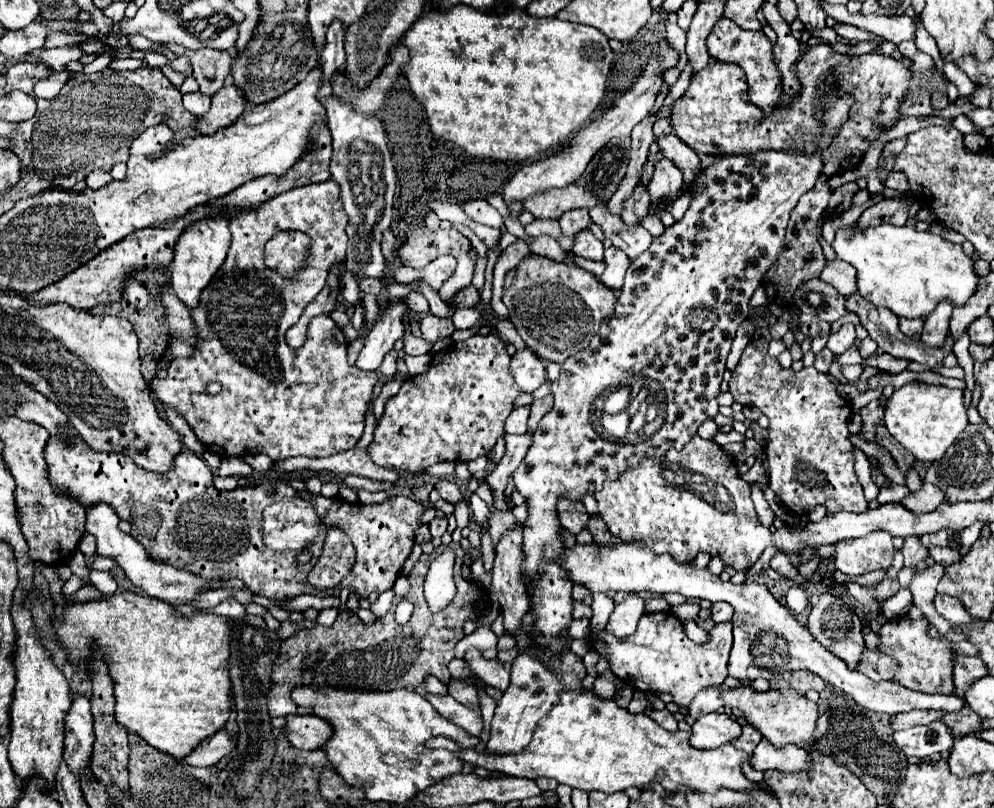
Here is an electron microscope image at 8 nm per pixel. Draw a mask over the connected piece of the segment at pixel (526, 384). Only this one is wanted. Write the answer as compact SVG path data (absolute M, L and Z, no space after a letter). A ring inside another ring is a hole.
M524 347L522 351L512 355L510 373L524 393L532 393L542 383L546 383L544 361L540 357L536 357L536 353L532 353L532 349L528 349L528 347Z

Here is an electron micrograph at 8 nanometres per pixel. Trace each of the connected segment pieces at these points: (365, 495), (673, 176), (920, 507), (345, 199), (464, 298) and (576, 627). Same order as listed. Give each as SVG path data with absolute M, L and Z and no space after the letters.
M360 491L360 493L358 493L358 499L360 499L362 505L374 505L374 503L380 503L380 501L384 501L386 497L388 497L388 493L384 493L384 491L378 491L378 493Z
M666 159L660 161L656 165L656 171L654 171L650 185L646 187L646 191L650 195L650 203L660 201L666 207L682 193L682 185L684 183L682 183L680 169L672 161L666 161Z
M924 483L920 491L908 495L902 503L906 509L910 509L914 513L926 513L944 503L944 491L932 483Z
M334 21L326 33L326 47L320 55L320 65L324 69L324 83L320 87L320 101L328 111L328 129L332 133L332 161L330 173L332 179L340 185L340 199L350 217L346 233L348 233L348 251L346 251L346 271L354 275L356 281L362 279L380 279L386 275L386 261L382 255L382 233L392 223L392 207L394 207L394 189L396 189L396 171L392 163L392 155L386 143L386 131L376 117L362 117L348 103L332 97L328 79L334 71L344 69L346 53L344 53L344 29L340 21Z
M472 285L460 289L460 293L454 293L450 299L448 299L448 305L452 307L478 307L482 303L480 299L480 291Z
M574 619L569 634L573 639L587 638L590 635L590 619Z

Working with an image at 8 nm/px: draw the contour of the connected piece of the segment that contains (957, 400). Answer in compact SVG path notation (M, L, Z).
M926 383L904 385L896 389L888 399L884 423L890 435L902 447L906 447L918 461L924 463L938 461L968 425L966 409L962 405L962 391L948 389L944 385L926 385Z

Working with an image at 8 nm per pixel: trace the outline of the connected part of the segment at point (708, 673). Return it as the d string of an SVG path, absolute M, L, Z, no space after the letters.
M670 611L644 613L632 637L616 639L610 633L604 633L604 641L608 643L611 671L618 679L644 693L670 693L676 705L686 707L692 703L696 693L712 685L722 685L728 677L726 665L732 649L732 623L714 625L708 633L708 641L704 645L696 645L686 637L680 619Z

